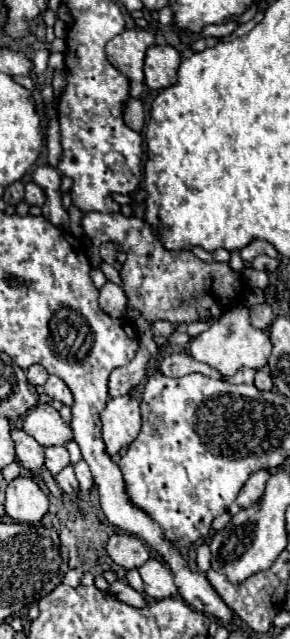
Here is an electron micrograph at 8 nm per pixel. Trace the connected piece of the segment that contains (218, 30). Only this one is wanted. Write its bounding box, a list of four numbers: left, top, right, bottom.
[201,20,237,39]

